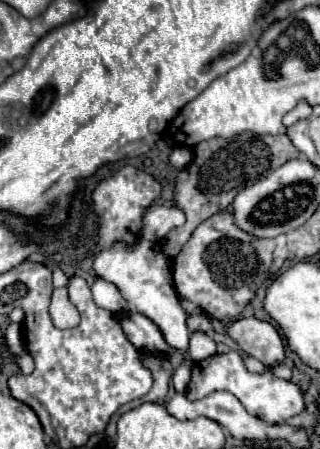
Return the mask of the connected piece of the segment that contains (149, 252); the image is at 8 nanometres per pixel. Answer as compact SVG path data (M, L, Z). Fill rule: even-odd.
M140 240L134 246L114 244L110 250L96 254L94 258L96 276L112 282L120 290L120 294L128 302L130 312L140 312L150 320L154 320L172 348L186 350L190 332L186 328L186 312L182 310L180 298L174 290L174 284L170 282L170 270L172 264L166 258L166 254L158 250L156 242L148 242L148 240Z

